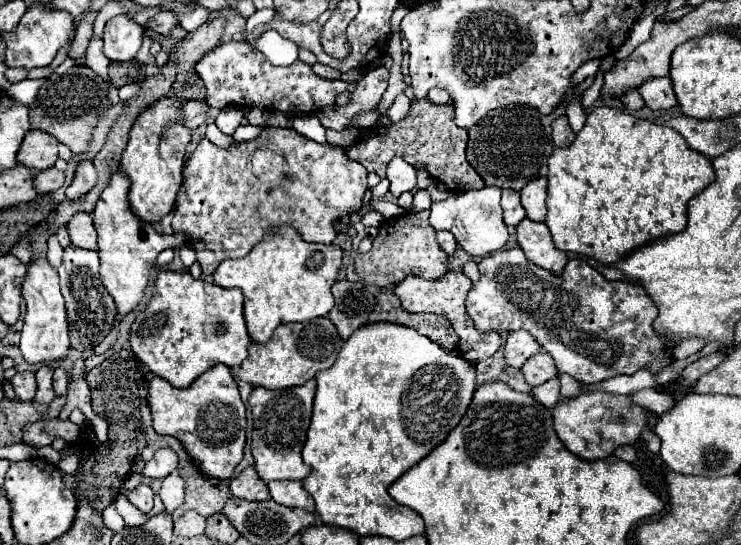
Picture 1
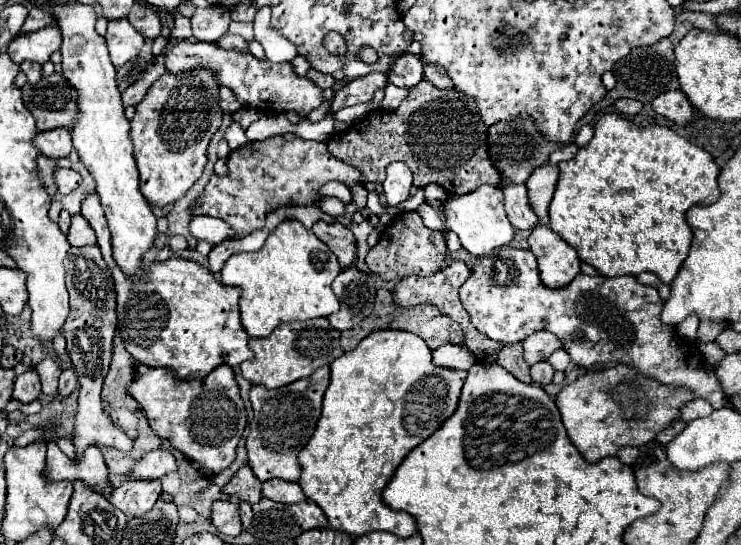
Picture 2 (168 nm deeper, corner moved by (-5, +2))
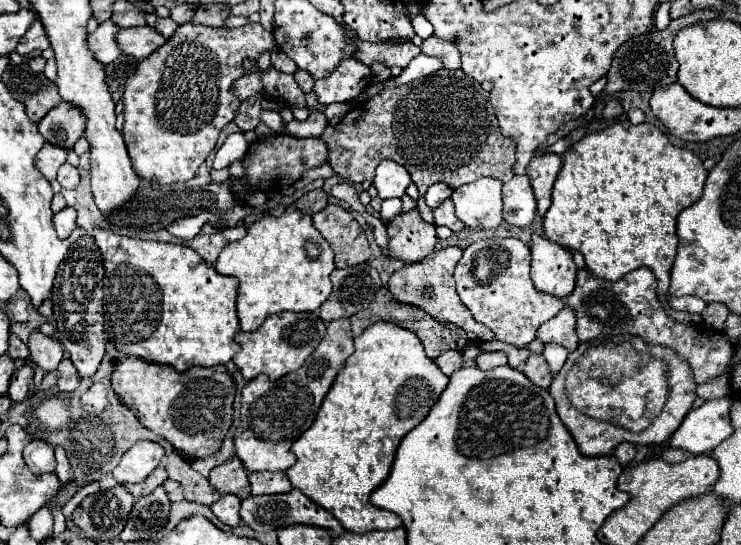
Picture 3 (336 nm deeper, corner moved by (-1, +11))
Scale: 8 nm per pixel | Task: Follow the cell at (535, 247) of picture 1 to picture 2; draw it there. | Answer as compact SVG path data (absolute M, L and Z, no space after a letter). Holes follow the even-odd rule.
M536 224L528 238L530 250L538 260L540 278L548 288L562 288L580 274L580 258L572 246L544 224Z

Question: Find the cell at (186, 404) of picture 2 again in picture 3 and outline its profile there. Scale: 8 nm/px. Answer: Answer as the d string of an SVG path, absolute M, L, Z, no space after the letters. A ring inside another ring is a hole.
M120 357L114 363L112 389L122 405L138 413L138 421L152 433L162 435L172 447L186 457L210 457L222 445L222 439L232 425L234 381L224 365L190 367L184 373L168 365L156 365L138 357Z

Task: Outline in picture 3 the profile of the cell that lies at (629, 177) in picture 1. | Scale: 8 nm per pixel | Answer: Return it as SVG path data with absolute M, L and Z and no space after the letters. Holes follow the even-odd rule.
M628 119L616 121L604 131L582 137L564 153L564 165L552 191L552 205L544 215L544 235L558 245L580 251L584 255L586 269L598 279L618 281L638 267L648 267L658 279L658 297L664 297L672 309L702 313L706 309L702 299L672 297L668 287L670 269L678 249L676 219L680 211L702 197L706 175L708 173L700 157L688 149L674 147L658 127L650 123L632 125Z

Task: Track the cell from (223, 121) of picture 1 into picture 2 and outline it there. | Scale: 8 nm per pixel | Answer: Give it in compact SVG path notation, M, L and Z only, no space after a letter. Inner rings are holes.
M232 120L232 122L230 122L230 126L226 128L224 138L228 140L230 150L236 150L236 148L240 148L242 144L246 144L246 142L248 142L248 140L246 140L246 136L244 136L244 130L238 126L238 122L236 122L236 120Z

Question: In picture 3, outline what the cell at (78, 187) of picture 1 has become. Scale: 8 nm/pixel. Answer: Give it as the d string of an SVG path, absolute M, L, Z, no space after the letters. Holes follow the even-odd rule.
M96 229L94 233L96 245L102 251L102 259L104 259L104 269L106 269L106 277L104 277L104 333L106 339L110 343L114 343L114 347L126 355L136 355L148 363L160 363L160 365L170 365L176 371L186 371L194 365L200 367L214 367L214 365L226 365L238 351L238 345L234 341L234 333L238 331L238 317L236 317L236 293L238 293L238 281L234 277L226 277L216 273L214 267L206 265L206 261L190 247L184 245L172 245L172 243L160 243L160 241L142 241L142 239L130 239L130 237L122 237L116 235L112 231L104 231L104 229Z

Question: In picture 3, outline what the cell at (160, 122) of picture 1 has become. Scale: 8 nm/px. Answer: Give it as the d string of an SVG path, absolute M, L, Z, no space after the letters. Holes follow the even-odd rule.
M200 23L178 25L178 29L166 39L160 49L138 63L134 75L128 77L124 85L124 141L134 171L140 177L156 181L160 185L192 179L198 167L216 147L220 131L232 121L232 113L240 105L240 99L232 93L232 85L236 83L236 79L246 75L244 61L256 61L260 53L272 49L276 49L274 35L260 23L248 23L240 29L216 29Z

